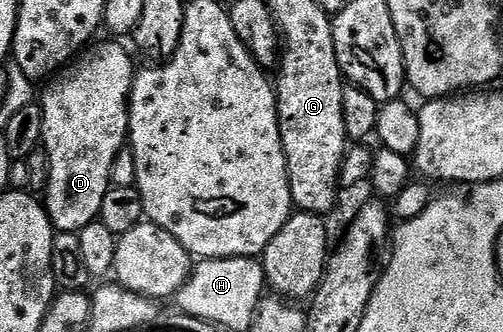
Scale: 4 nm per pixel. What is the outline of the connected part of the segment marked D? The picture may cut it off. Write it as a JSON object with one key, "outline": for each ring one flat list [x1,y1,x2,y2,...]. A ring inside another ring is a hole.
{"outline":[[96,43,88,47,41,92,42,147,47,150,48,167,45,207,51,227,56,232,79,233,85,226,98,221,101,202,111,187,113,162,129,140,129,105,137,64,131,61,130,54,119,45,122,43,111,43,115,44]]}

